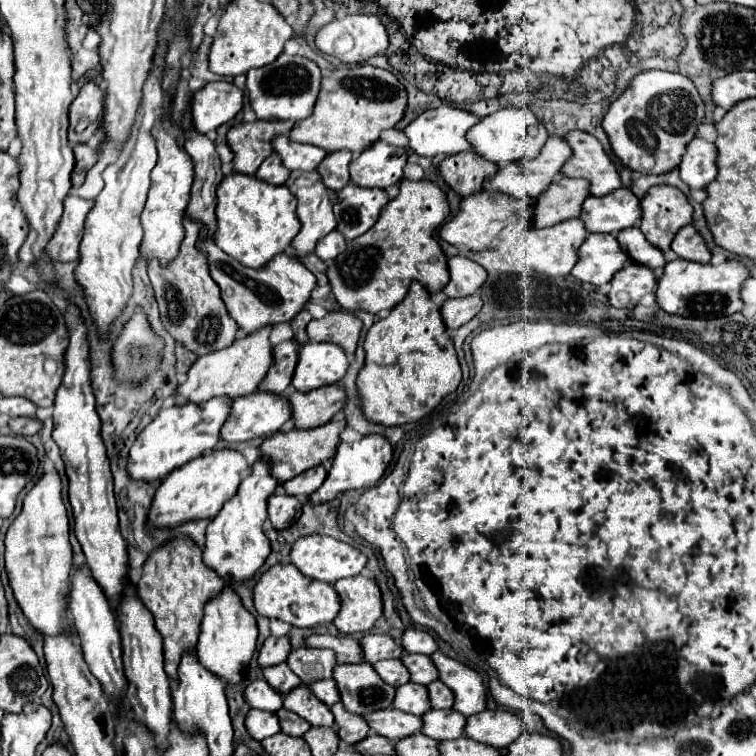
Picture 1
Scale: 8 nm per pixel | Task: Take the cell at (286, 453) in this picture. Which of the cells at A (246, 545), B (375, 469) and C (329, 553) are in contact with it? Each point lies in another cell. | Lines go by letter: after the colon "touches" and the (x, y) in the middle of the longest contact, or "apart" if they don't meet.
A: touches (269, 471)
B: touches (336, 449)
C: apart

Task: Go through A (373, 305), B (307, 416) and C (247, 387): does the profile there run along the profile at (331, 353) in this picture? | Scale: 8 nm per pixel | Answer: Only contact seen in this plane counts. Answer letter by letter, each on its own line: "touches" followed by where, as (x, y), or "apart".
A: apart
B: touches (316, 386)
C: apart

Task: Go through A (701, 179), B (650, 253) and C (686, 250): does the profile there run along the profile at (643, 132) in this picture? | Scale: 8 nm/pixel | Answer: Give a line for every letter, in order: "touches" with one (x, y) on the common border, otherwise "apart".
A: touches (684, 150)
B: apart
C: apart

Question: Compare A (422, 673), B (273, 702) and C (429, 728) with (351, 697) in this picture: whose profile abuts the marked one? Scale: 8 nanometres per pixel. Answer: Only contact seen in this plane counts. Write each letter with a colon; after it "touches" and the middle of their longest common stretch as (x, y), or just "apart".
A: apart
B: apart
C: apart

